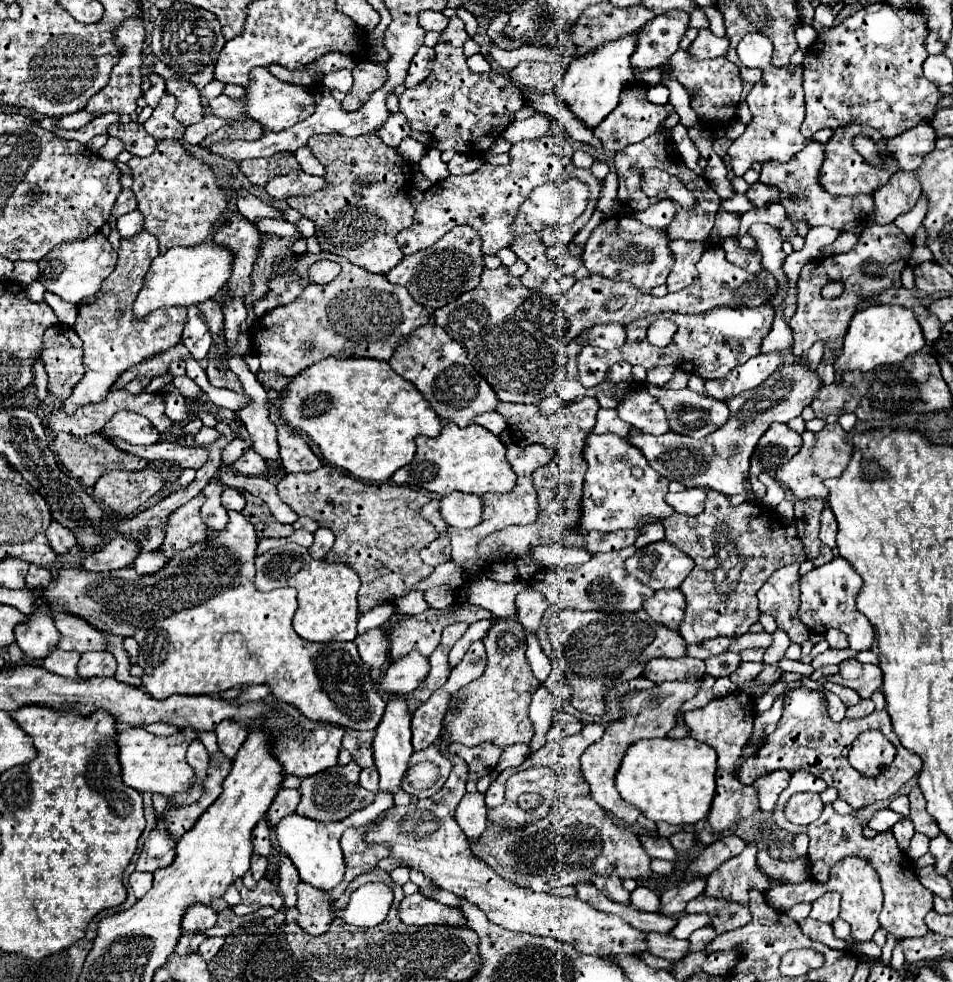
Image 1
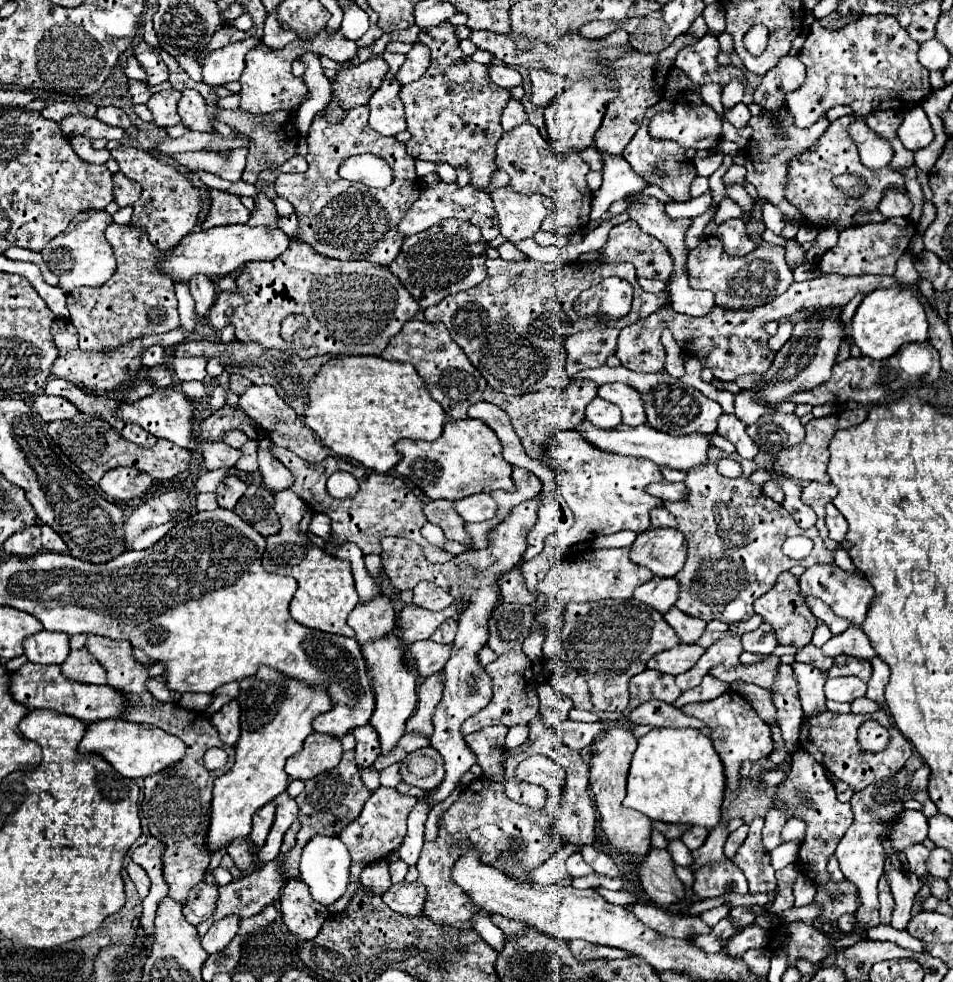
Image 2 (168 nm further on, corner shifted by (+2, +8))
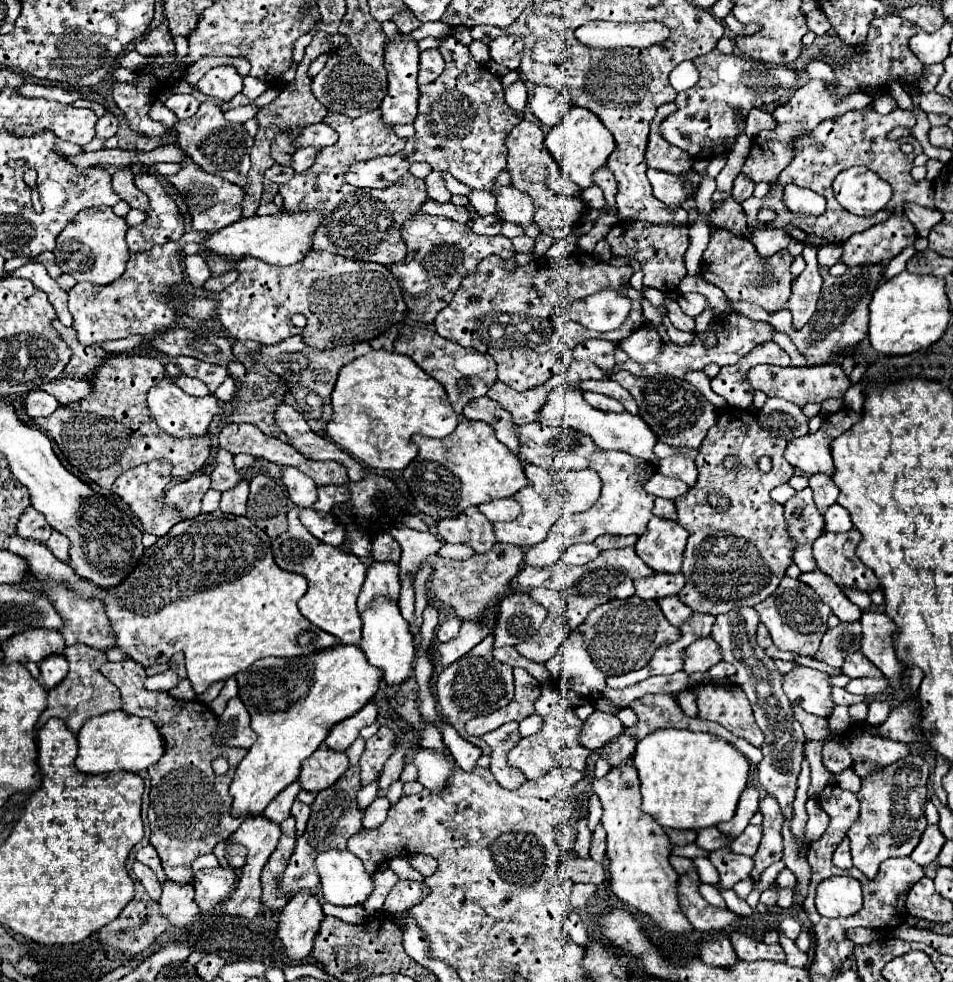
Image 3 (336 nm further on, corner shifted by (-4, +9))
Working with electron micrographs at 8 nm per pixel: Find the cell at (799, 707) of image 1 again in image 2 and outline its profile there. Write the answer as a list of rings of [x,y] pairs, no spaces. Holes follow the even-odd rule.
[[[883,709],[877,713],[871,713],[871,715],[855,715],[855,713],[837,715],[837,713],[827,711],[827,713],[821,713],[815,717],[805,717],[801,723],[801,731],[799,731],[799,745],[807,753],[811,753],[823,767],[827,767],[837,779],[845,781],[853,791],[861,791],[867,785],[875,783],[877,779],[887,779],[887,777],[895,775],[913,753],[911,743],[907,743],[907,739],[897,731],[897,727],[891,723],[891,719],[887,717],[887,713]],[[871,719],[875,719],[877,723],[883,723],[883,727],[887,727],[887,731],[889,731],[889,745],[877,753],[863,751],[857,741],[859,727]]]

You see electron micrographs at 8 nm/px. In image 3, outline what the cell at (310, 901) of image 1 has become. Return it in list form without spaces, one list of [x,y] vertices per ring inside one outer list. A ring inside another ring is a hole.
[[[299,892],[291,896],[279,914],[277,930],[277,936],[281,938],[289,958],[301,960],[313,950],[313,942],[323,918],[325,914],[315,894]]]

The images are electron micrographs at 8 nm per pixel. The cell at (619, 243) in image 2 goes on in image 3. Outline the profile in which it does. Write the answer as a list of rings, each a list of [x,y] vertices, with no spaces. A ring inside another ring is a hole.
[[[619,220],[605,240],[611,244],[613,256],[635,256],[641,262],[643,284],[653,286],[663,292],[675,292],[681,278],[687,274],[683,264],[683,254],[689,246],[687,226],[649,226],[649,222],[625,222]]]

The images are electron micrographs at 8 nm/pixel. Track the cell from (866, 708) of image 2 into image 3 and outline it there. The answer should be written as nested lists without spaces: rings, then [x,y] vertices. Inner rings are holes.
[[[873,700],[873,702],[869,704],[869,716],[867,716],[867,722],[879,726],[879,724],[885,722],[885,718],[889,716],[889,712],[891,712],[891,708],[889,708],[887,702],[883,702],[883,700]]]

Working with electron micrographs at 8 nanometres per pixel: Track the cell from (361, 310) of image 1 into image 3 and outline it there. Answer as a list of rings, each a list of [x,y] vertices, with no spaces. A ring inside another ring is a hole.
[[[307,252],[305,258],[291,266],[269,266],[257,258],[243,258],[237,262],[225,262],[225,258],[207,258],[207,264],[213,272],[213,276],[223,274],[225,270],[239,270],[239,278],[235,284],[219,292],[217,302],[217,318],[219,322],[229,330],[233,338],[239,340],[255,340],[261,344],[275,344],[289,336],[303,336],[303,340],[313,348],[335,348],[341,344],[355,344],[355,342],[367,342],[381,334],[385,334],[391,326],[399,324],[407,312],[407,306],[403,302],[403,290],[397,278],[387,270],[383,264],[373,262],[359,262],[341,258],[329,252]],[[293,314],[305,314],[309,320],[309,328],[297,330],[291,324]]]

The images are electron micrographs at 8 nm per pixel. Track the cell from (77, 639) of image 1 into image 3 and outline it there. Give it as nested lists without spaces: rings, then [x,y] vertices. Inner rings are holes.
[[[133,658],[121,660],[121,662],[105,662],[101,666],[101,672],[119,688],[121,698],[123,698],[123,712],[127,714],[135,714],[135,716],[143,716],[153,720],[163,738],[165,740],[165,754],[161,758],[161,762],[157,762],[157,766],[149,768],[149,780],[151,780],[151,806],[149,806],[149,828],[151,828],[151,838],[149,842],[157,848],[159,858],[163,862],[163,870],[167,874],[167,878],[175,884],[189,884],[193,880],[193,860],[199,858],[201,854],[209,854],[213,852],[215,844],[219,844],[221,840],[227,840],[231,832],[235,832],[239,828],[241,822],[237,822],[237,818],[229,818],[229,782],[233,780],[237,762],[247,754],[245,748],[227,748],[215,742],[213,730],[217,726],[217,718],[213,718],[213,712],[199,700],[191,700],[191,702],[179,702],[177,698],[173,698],[169,692],[149,692],[145,690],[143,682],[147,680],[145,668],[135,662]],[[219,754],[223,754],[229,760],[229,776],[215,776],[211,770],[211,760],[217,758]]]

